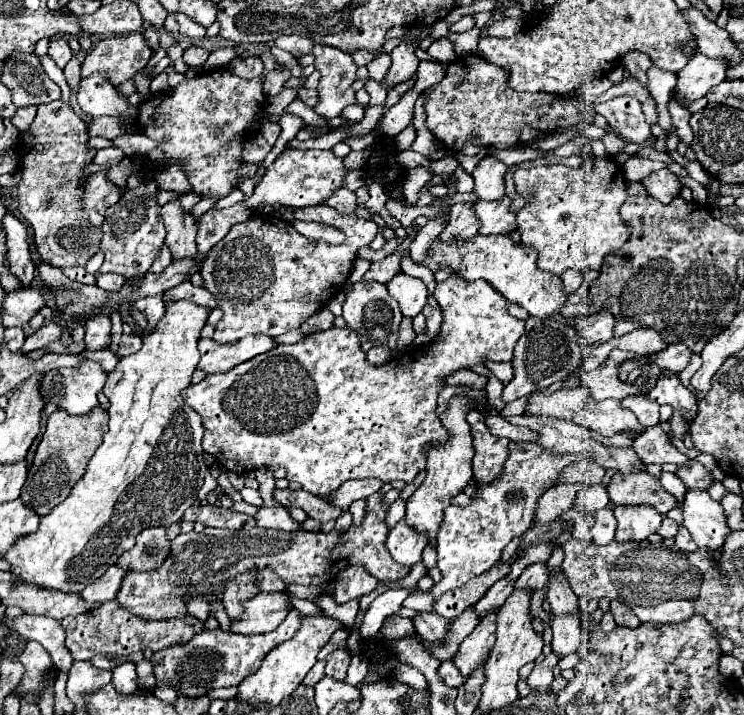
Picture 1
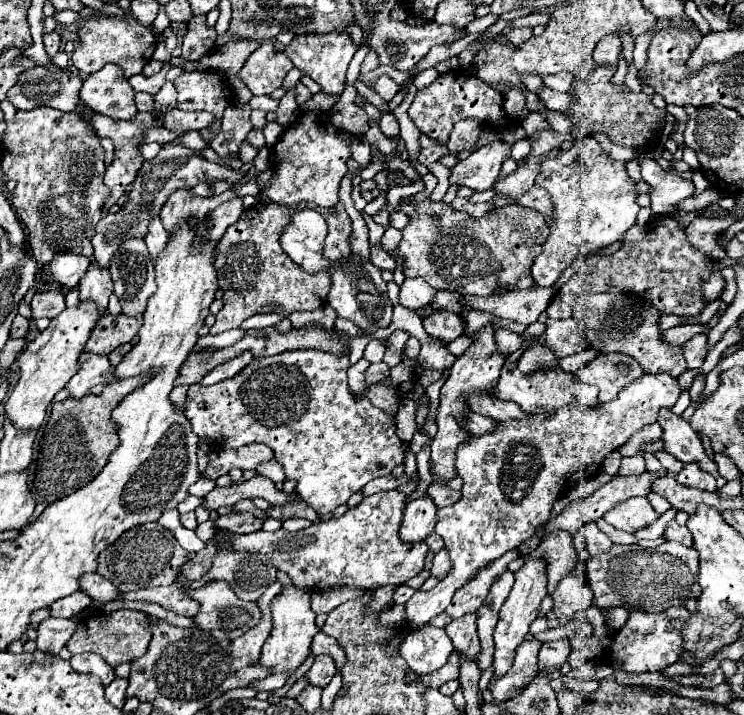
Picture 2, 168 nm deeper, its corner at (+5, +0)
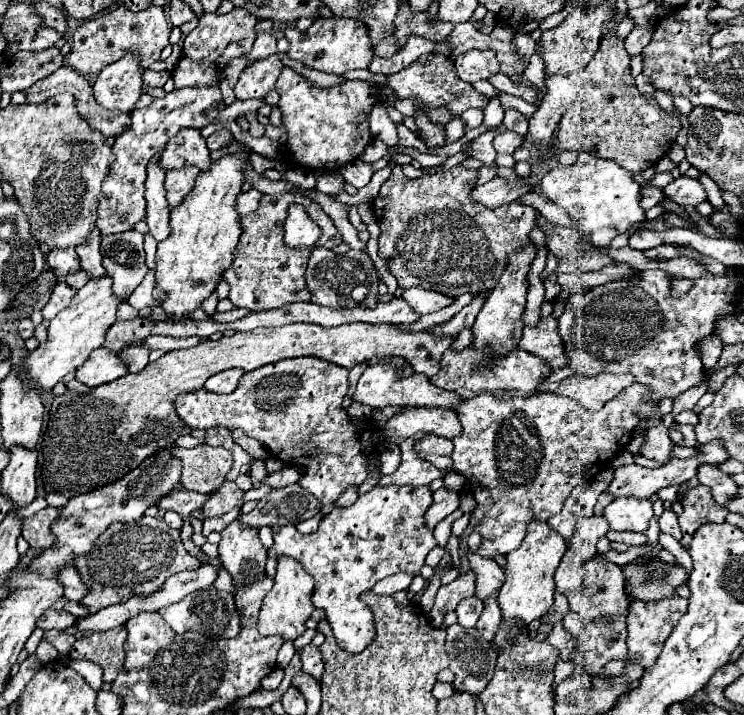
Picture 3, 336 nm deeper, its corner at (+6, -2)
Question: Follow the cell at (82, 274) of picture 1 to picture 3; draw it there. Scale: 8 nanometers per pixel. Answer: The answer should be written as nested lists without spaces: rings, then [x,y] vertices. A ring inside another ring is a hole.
[[[53,249],[49,255],[47,255],[47,263],[53,267],[53,271],[61,277],[69,275],[69,273],[75,273],[81,269],[79,265],[79,257],[75,253],[75,249]]]

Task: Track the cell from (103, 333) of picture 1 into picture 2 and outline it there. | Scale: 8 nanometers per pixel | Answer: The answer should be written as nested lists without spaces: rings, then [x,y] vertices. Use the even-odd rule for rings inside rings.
[[[96,263],[88,267],[88,273],[78,285],[80,301],[92,301],[100,309],[100,317],[108,313],[108,297],[112,293],[112,279],[108,269],[100,269]]]

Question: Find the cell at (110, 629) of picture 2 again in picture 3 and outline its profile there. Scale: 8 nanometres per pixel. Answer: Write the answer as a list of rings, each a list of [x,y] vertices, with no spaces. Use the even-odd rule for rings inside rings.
[[[125,627],[93,633],[91,637],[75,641],[75,645],[69,651],[69,659],[87,659],[99,663],[103,667],[105,683],[111,683],[121,671],[121,665],[125,661],[125,651],[123,651],[125,639],[127,639]]]

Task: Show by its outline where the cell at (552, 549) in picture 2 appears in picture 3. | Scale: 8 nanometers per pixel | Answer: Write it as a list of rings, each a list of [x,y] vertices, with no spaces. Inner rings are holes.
[[[607,469],[593,483],[577,485],[571,491],[571,495],[567,497],[567,501],[565,501],[563,509],[559,511],[559,515],[553,515],[547,521],[565,539],[565,543],[571,543],[575,523],[579,523],[579,519],[585,519],[585,517],[593,515],[593,507],[597,503],[597,497],[599,497],[601,491],[605,491],[609,487],[611,479],[613,479],[613,471]]]

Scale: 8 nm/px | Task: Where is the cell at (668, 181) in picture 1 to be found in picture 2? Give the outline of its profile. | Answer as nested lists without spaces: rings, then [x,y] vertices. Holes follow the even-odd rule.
[[[640,159],[642,179],[650,185],[650,209],[656,215],[674,215],[676,203],[694,195],[692,181],[682,179],[676,171],[664,171],[654,159]]]

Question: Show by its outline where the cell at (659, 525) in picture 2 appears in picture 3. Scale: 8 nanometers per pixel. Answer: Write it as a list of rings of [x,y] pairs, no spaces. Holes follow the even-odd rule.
[[[609,531],[607,539],[617,541],[617,543],[625,543],[625,545],[643,545],[647,541],[645,533],[615,533],[615,531]]]

